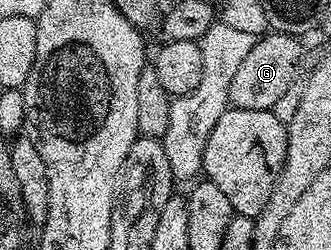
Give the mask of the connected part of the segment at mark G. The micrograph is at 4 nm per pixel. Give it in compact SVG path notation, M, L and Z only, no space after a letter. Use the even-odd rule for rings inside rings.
M269 31L267 35L261 35L250 54L247 54L246 58L239 63L238 70L235 71L229 86L228 103L231 107L242 110L271 110L278 102L278 98L282 98L282 94L286 94L286 90L294 86L295 80L292 79L295 78L296 67L300 64L301 41L295 36L287 36L285 32Z

